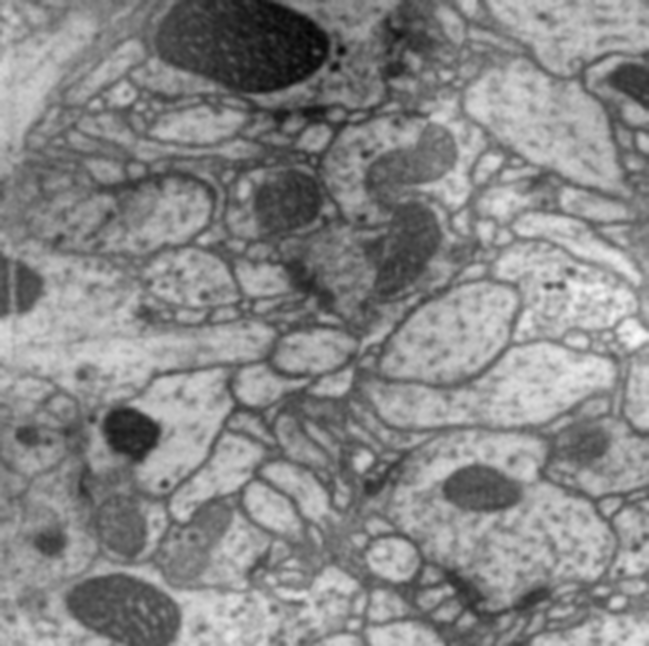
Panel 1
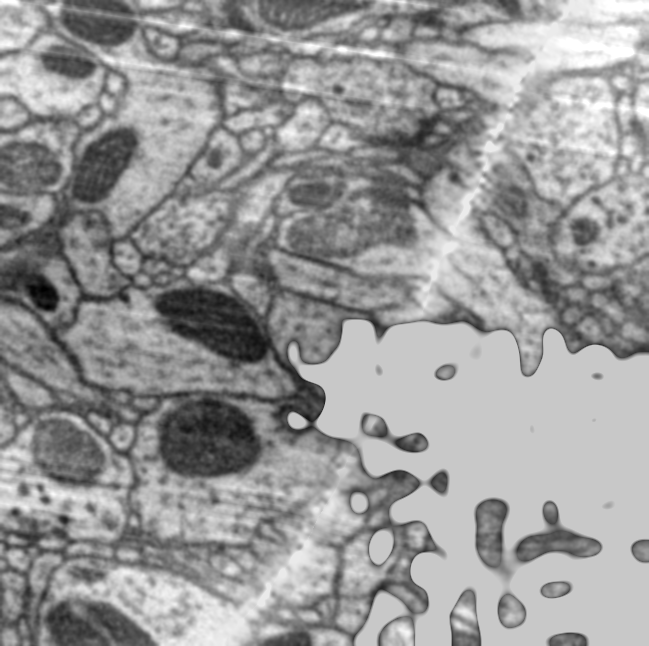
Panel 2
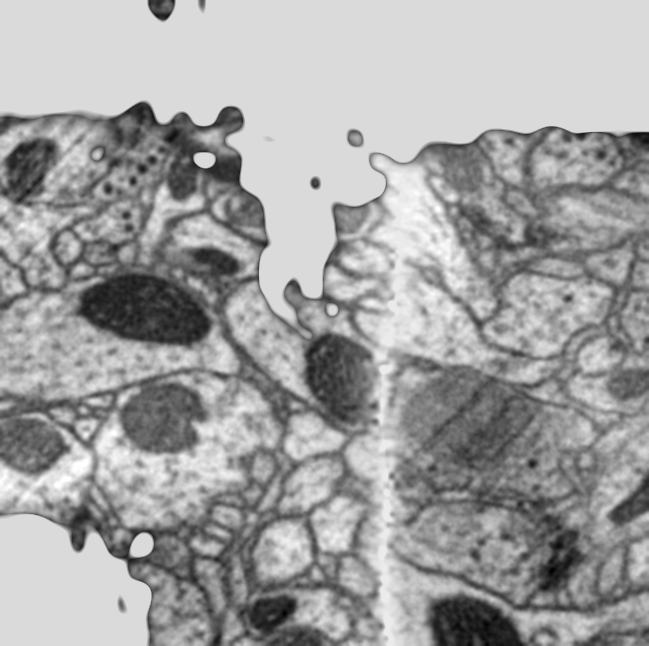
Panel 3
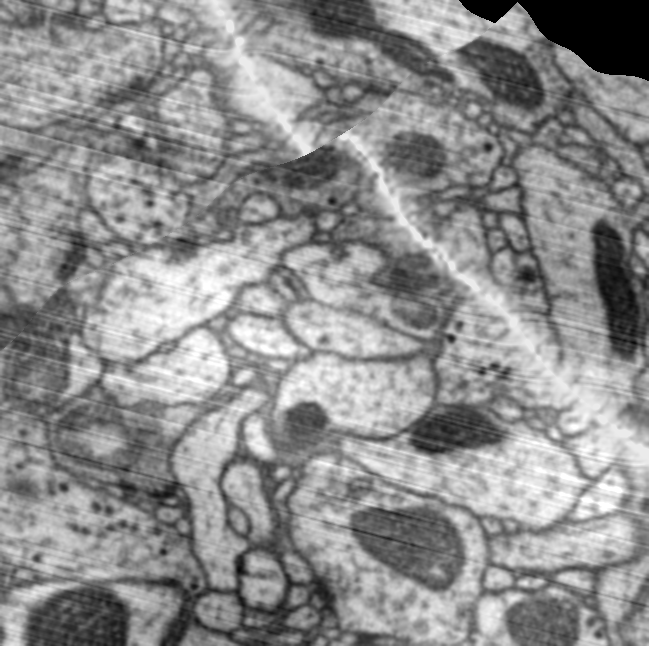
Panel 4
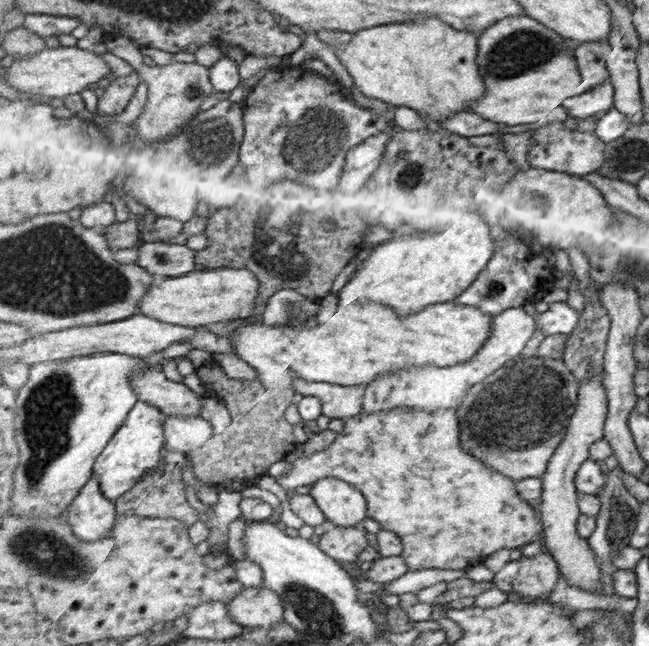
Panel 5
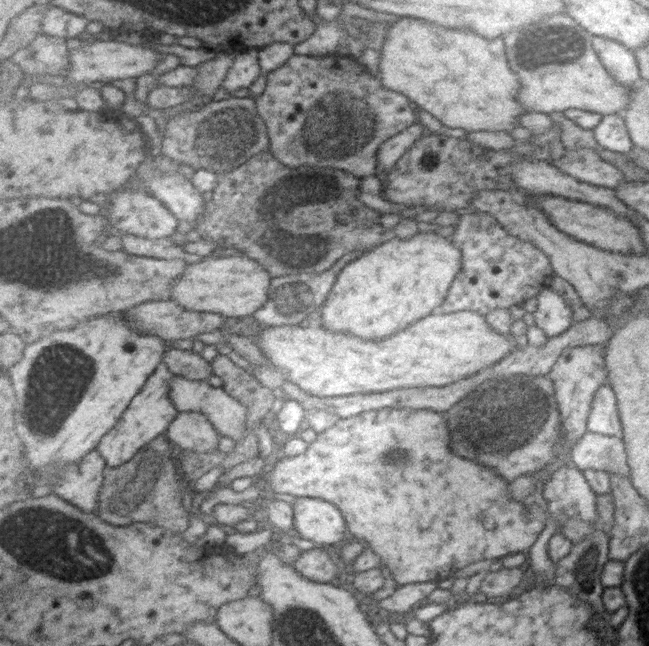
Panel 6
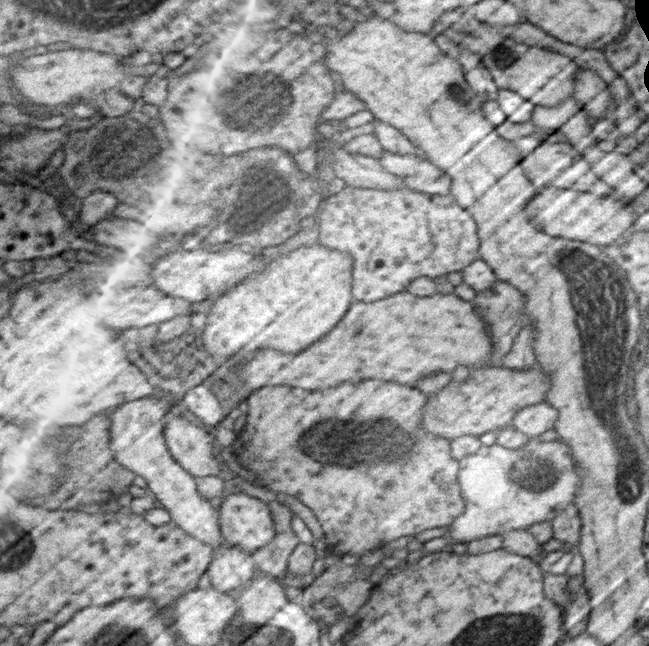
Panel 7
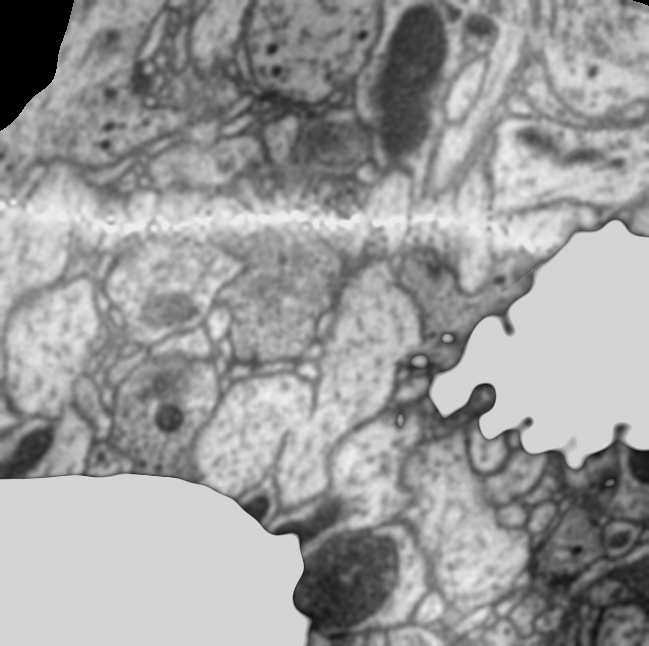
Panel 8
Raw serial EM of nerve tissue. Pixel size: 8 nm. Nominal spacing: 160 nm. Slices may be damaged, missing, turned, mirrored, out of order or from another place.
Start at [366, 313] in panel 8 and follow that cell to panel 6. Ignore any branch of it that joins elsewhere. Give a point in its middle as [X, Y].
[440, 350]

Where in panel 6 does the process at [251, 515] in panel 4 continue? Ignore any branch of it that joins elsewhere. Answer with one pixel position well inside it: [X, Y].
[229, 416]

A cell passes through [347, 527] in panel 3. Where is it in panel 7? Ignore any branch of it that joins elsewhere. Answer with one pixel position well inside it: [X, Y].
[138, 430]

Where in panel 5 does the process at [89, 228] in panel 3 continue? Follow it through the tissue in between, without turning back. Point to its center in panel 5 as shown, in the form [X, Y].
[521, 272]

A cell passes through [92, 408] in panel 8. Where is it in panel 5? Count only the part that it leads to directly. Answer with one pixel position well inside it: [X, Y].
[466, 124]

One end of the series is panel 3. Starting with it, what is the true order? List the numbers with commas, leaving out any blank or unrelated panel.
3, 2, 4, 7, 1, 6, 5, 8

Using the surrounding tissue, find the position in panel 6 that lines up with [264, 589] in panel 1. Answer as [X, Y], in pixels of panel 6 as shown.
[196, 526]

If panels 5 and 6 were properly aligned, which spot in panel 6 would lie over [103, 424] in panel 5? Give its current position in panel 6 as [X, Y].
[104, 410]

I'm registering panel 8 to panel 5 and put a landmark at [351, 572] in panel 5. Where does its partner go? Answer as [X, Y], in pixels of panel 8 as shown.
[559, 485]

